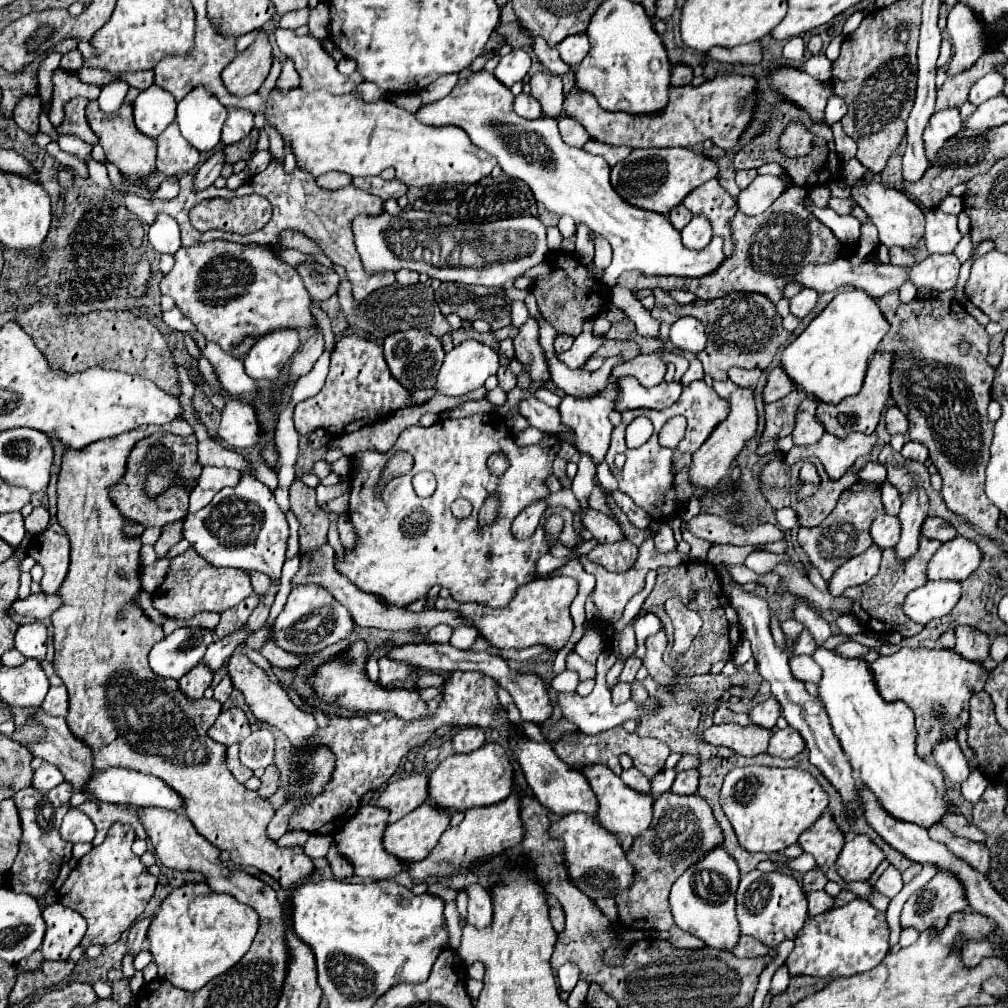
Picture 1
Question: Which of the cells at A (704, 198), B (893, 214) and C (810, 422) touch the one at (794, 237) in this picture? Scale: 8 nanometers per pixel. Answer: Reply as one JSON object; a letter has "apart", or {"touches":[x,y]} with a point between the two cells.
{"A":{"touches":[730,234]},"B":"apart","C":"apart"}

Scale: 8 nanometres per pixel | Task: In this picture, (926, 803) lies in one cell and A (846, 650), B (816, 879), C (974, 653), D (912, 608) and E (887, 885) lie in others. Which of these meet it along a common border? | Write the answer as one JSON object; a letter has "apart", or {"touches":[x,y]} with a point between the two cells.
{"A":{"touches":[844,655]},"B":"apart","C":"apart","D":"apart","E":"apart"}

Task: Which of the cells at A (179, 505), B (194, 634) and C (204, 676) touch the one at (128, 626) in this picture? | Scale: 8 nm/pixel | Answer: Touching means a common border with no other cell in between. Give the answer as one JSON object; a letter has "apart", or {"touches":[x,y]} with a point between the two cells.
{"A":{"touches":[124,476]},"B":{"touches":[152,668]},"C":{"touches":[186,696]}}

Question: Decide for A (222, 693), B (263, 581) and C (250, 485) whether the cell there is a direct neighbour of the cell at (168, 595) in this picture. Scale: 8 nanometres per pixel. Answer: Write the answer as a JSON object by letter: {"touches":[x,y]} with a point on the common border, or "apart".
{"A":"apart","B":{"touches":[250,581]},"C":{"touches":[216,565]}}

